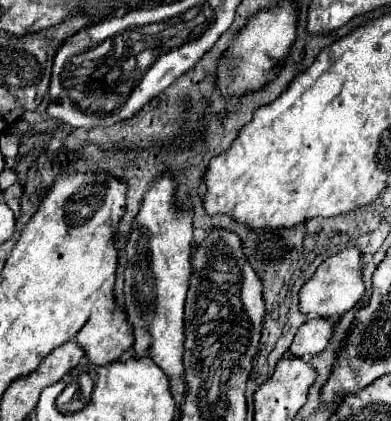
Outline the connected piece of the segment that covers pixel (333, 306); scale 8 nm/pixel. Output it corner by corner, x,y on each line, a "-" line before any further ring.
346,248
330,258
326,258
314,276
300,288
298,292
298,308
302,314
310,314
312,318
324,318
328,322
336,322
342,314
352,310
356,302
364,294
364,282
362,282
362,268
360,268
362,254
358,248

